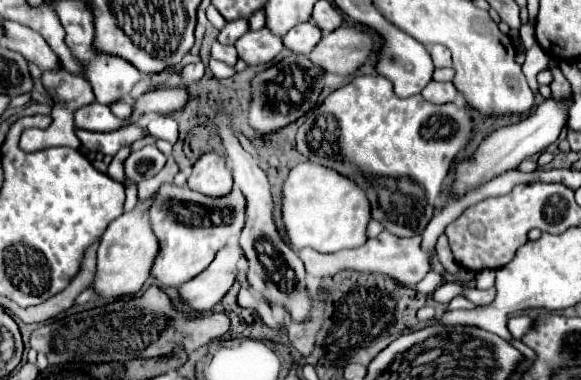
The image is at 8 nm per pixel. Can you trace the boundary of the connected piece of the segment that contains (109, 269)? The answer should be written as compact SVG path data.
M150 199L136 205L130 213L120 215L114 219L108 229L102 235L102 245L98 247L98 261L96 261L96 273L92 281L92 291L96 297L124 297L124 295L136 295L146 279L150 277L152 259L158 253L158 239L154 237L148 221L148 205Z

